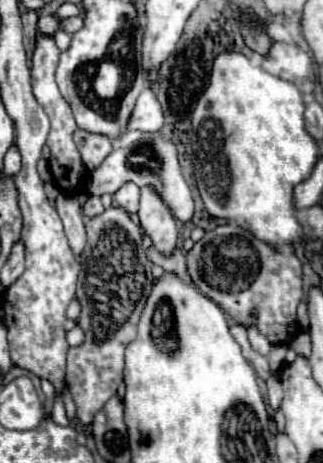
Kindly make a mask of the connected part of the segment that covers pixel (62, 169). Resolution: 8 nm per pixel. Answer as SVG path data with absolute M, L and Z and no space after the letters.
M37 31L35 35L35 49L33 49L33 59L31 59L31 83L33 83L33 95L37 99L37 103L45 109L47 117L51 119L51 131L47 137L47 145L51 149L51 159L49 159L49 167L53 173L53 179L57 183L57 187L61 191L79 191L85 177L87 177L87 167L81 161L81 155L73 143L73 133L77 129L73 111L69 107L69 103L63 99L63 95L57 89L55 83L55 67L59 63L59 47L55 45L55 41L51 37L47 37L45 33Z

